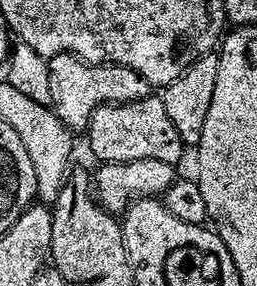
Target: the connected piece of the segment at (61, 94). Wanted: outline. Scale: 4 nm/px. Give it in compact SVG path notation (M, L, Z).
M58 54L47 59L49 68L49 92L51 106L61 124L71 132L86 131L93 112L99 106L120 106L152 97L153 88L145 76L133 72L133 68L118 66L112 62L87 62L76 54Z

